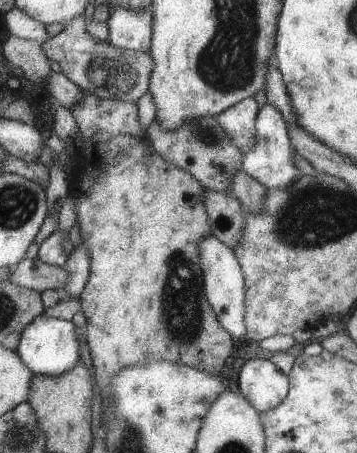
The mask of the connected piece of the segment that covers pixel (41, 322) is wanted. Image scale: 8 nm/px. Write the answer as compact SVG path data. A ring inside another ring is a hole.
M40 314L21 333L21 342L16 351L24 360L26 366L30 366L34 375L56 376L56 374L64 374L66 370L72 370L80 360L82 340L76 332L76 327L71 320Z

